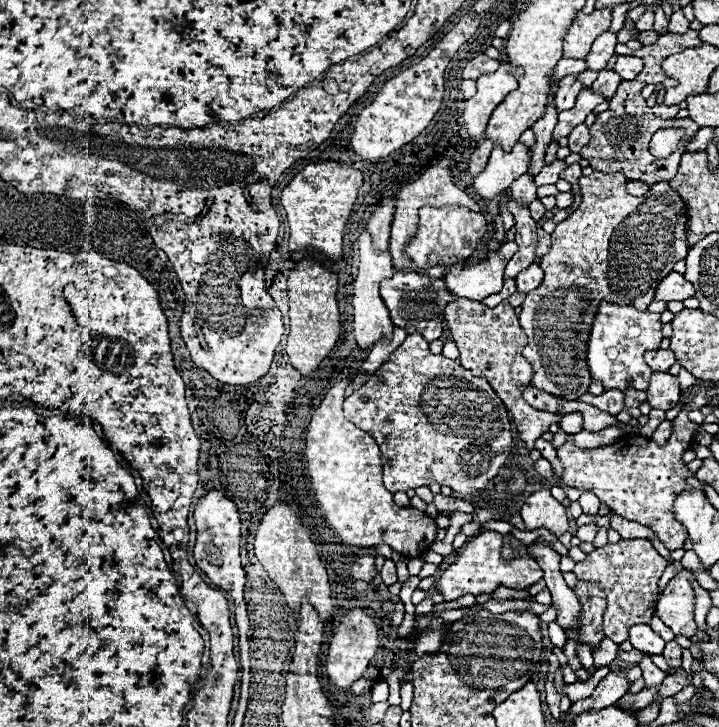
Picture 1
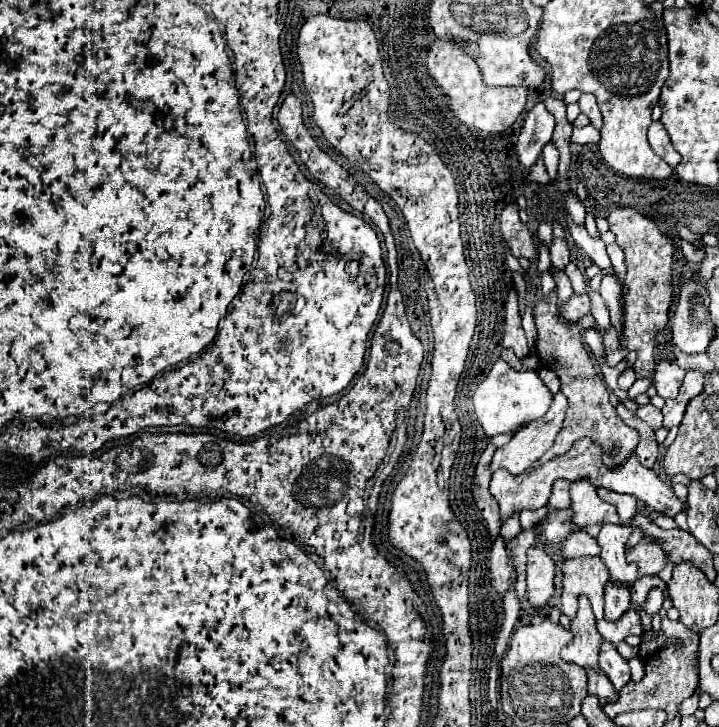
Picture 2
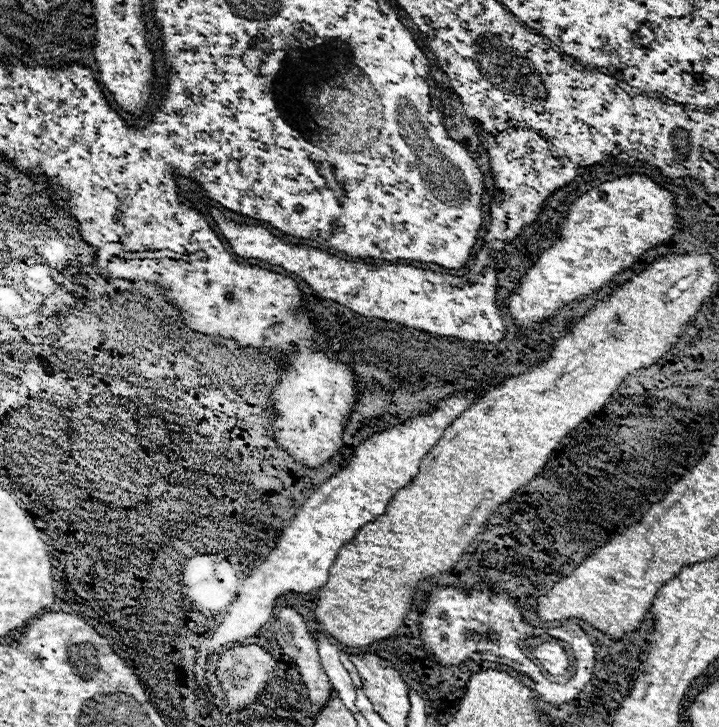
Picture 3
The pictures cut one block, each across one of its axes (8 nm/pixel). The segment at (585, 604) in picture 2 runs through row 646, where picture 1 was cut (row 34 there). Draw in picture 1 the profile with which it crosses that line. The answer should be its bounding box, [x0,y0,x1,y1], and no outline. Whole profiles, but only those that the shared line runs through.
[564,8,612,58]

